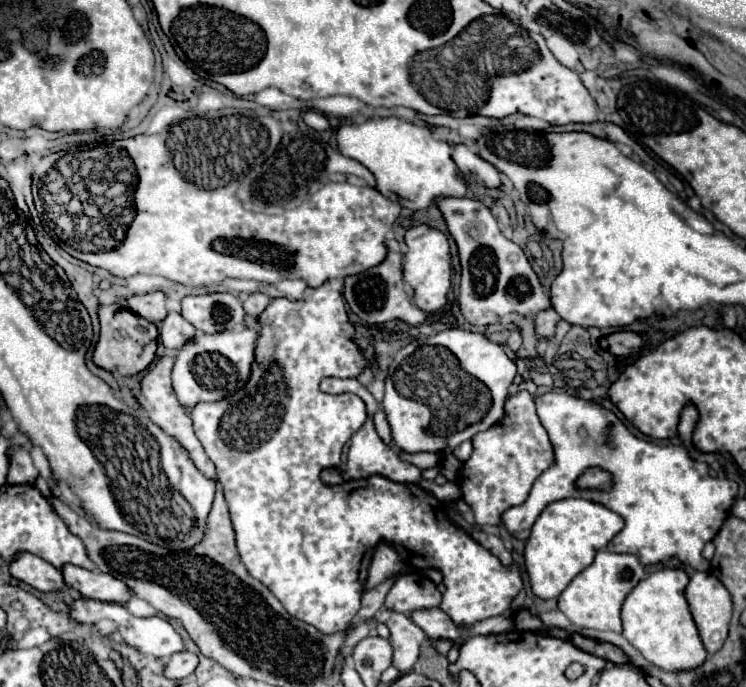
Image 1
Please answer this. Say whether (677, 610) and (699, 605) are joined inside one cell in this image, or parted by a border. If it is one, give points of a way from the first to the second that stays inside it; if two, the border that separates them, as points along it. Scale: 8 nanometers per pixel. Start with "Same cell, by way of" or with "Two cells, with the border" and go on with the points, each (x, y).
Two cells, with the border (690, 576), (689, 583), (685, 588), (685, 598), (708, 655)

